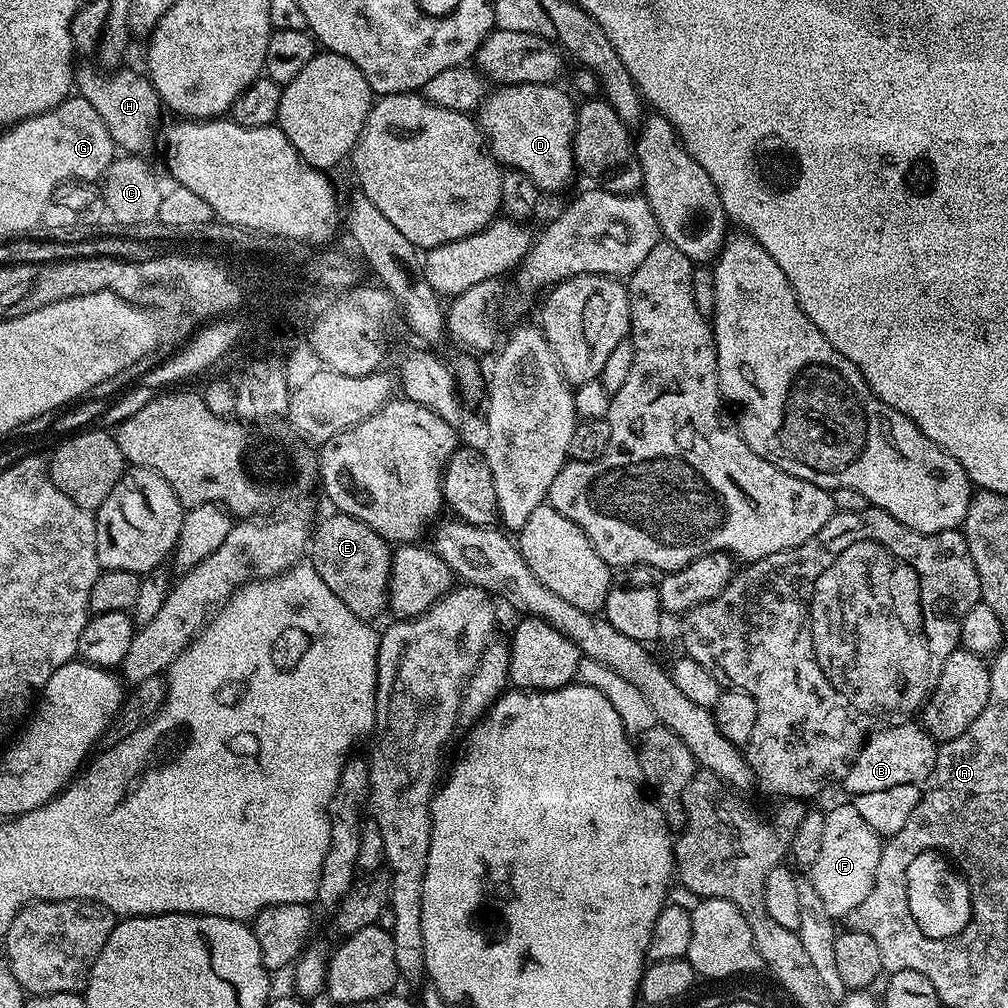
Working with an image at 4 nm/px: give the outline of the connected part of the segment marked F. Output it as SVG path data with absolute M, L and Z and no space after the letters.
M843 802L837 808L827 809L826 827L822 837L822 851L818 862L810 870L811 884L833 918L847 918L854 906L862 906L866 894L874 886L878 870L878 858L882 847L882 837L854 810L851 802Z

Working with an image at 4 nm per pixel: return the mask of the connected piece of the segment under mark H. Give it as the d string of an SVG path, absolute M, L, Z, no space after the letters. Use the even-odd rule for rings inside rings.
M84 62L84 65L77 67L74 72L74 84L78 89L79 95L86 98L86 102L90 102L90 106L94 106L94 110L98 110L98 114L102 114L102 122L106 122L106 130L110 130L110 138L116 143L117 149L123 150L128 154L148 154L152 148L152 139L156 136L156 123L160 120L160 112L162 113L162 105L160 96L154 90L151 80L147 75L136 72L128 72L129 70L116 70L111 73L112 76L107 80L105 73L101 71L95 63Z

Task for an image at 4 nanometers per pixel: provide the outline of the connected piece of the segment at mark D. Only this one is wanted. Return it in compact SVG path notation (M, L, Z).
M509 84L507 86L497 87L492 91L489 91L487 95L485 95L484 102L478 109L478 123L480 125L480 131L483 132L485 137L490 141L490 151L493 157L495 157L505 169L526 174L534 181L534 183L536 183L536 185L538 185L541 193L548 194L548 192L562 191L563 188L571 182L572 175L575 177L578 172L576 160L572 157L572 139L576 133L577 109L577 105L575 103L572 104L573 97L571 95L568 97L567 94L560 89L560 86L557 86L556 84Z

